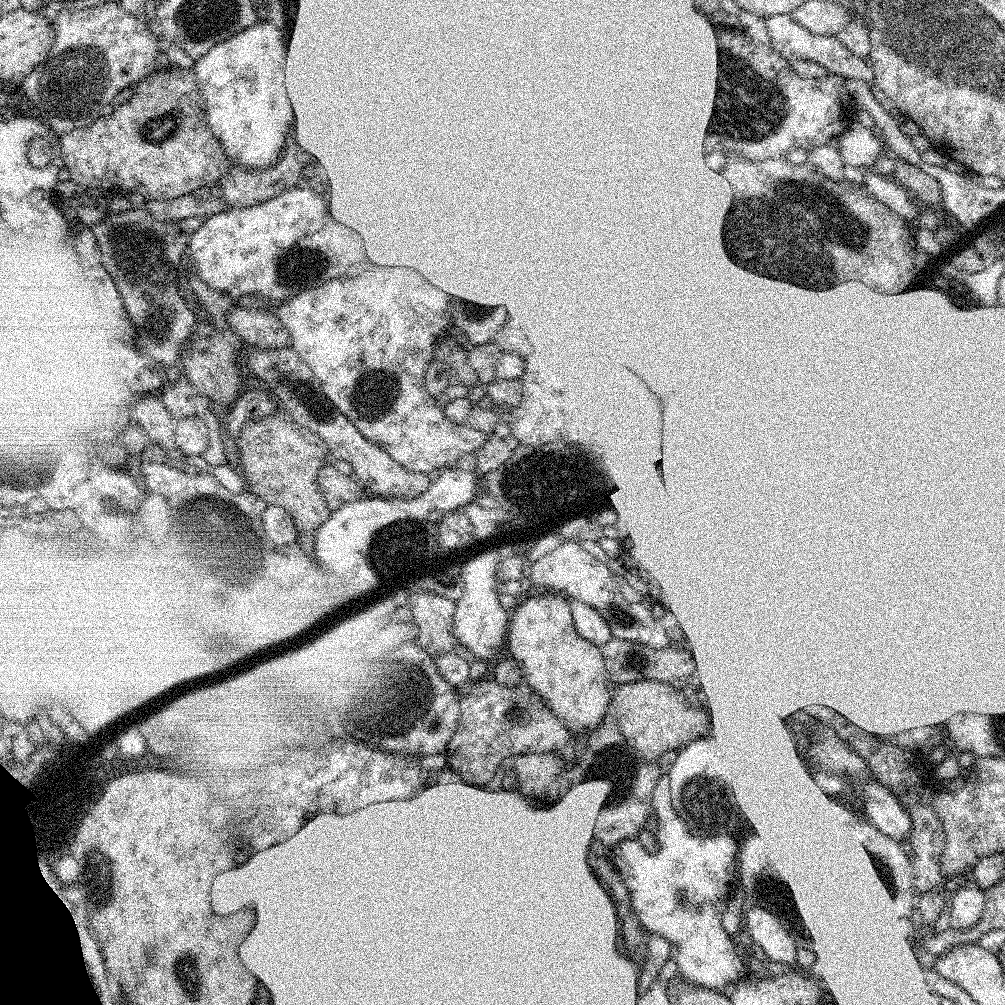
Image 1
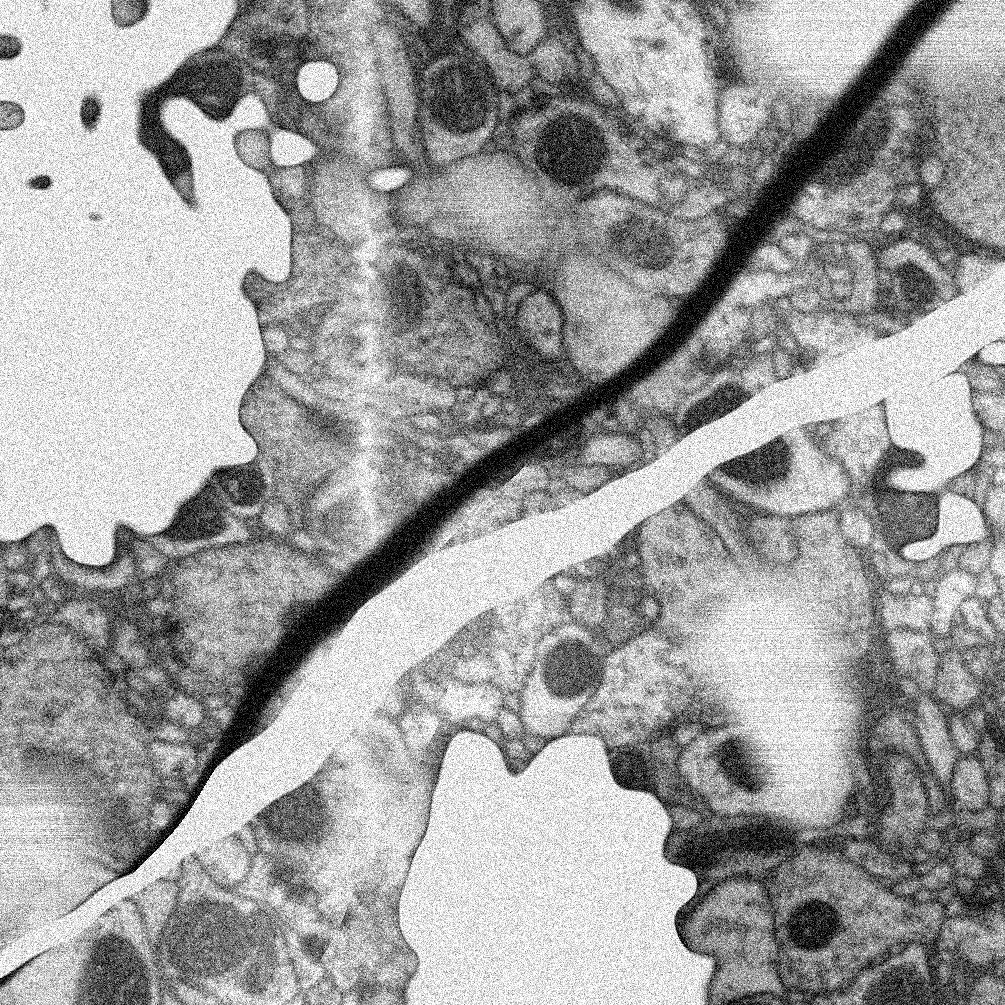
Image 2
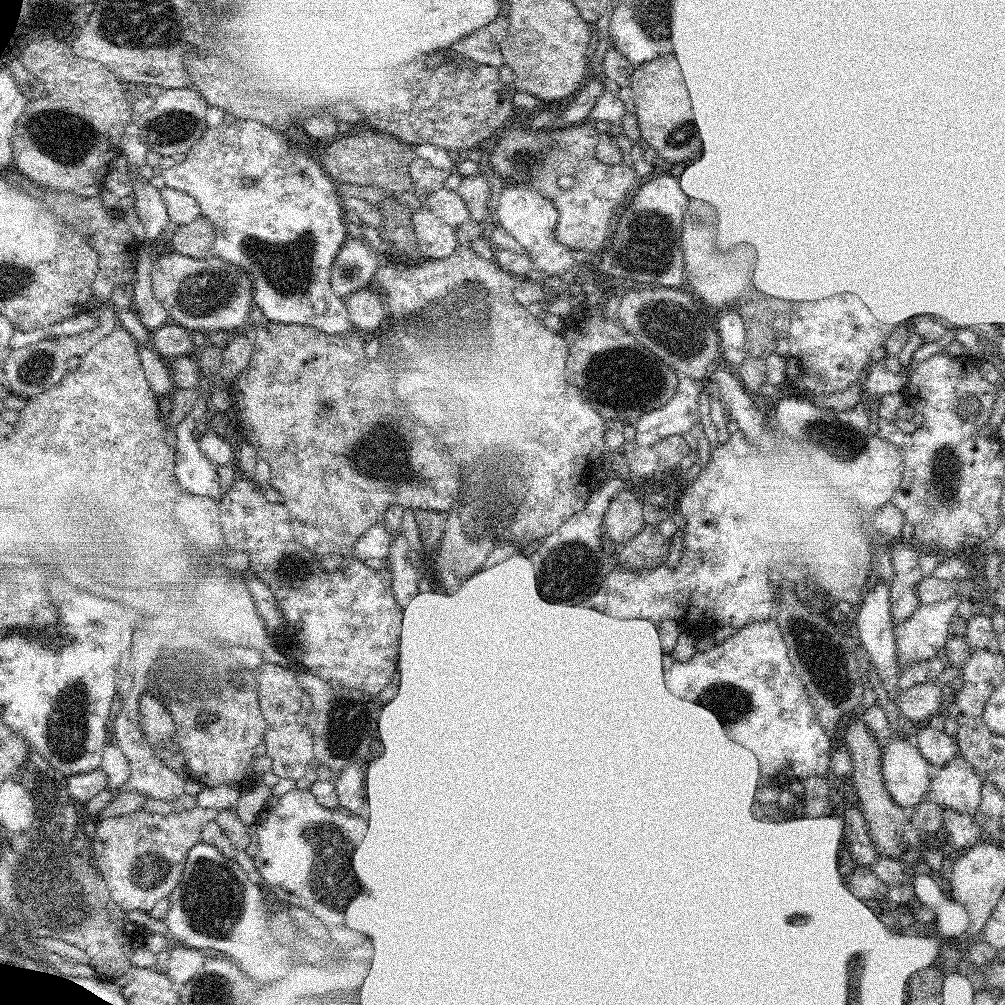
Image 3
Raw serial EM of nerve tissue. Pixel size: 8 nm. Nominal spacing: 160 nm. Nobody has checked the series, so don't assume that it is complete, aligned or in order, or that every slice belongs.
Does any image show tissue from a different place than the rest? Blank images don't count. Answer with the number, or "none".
none

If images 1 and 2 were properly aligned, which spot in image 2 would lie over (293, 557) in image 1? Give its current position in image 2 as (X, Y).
(849, 485)

